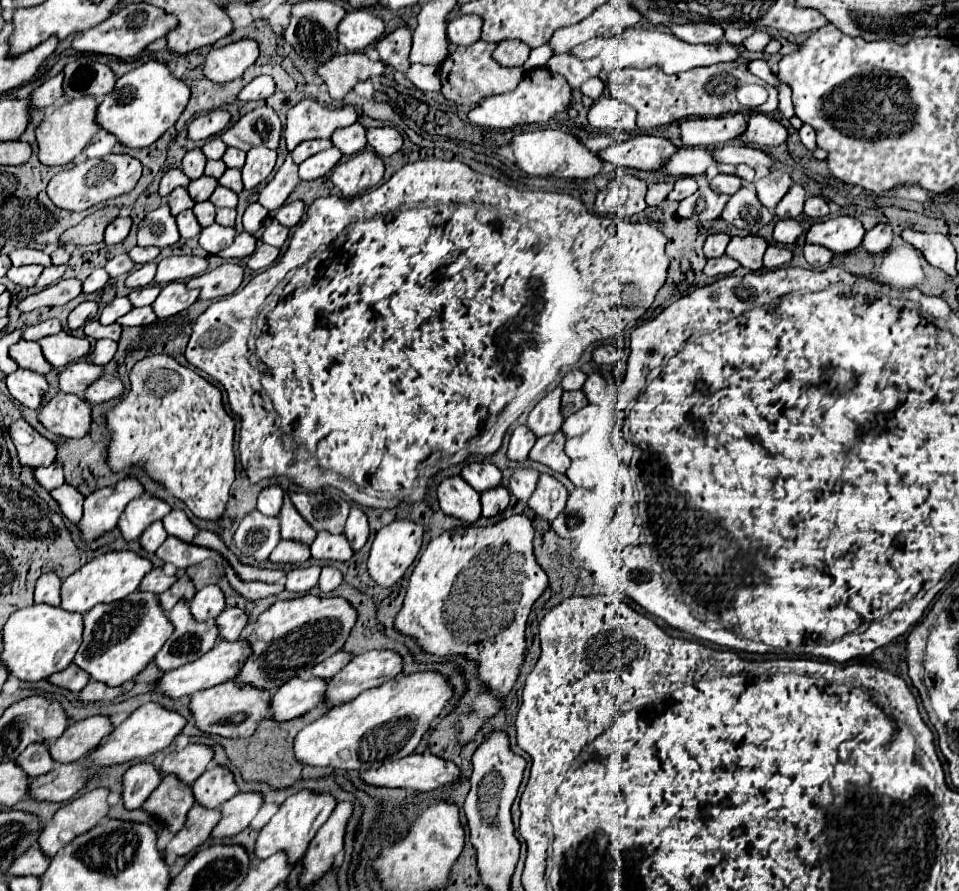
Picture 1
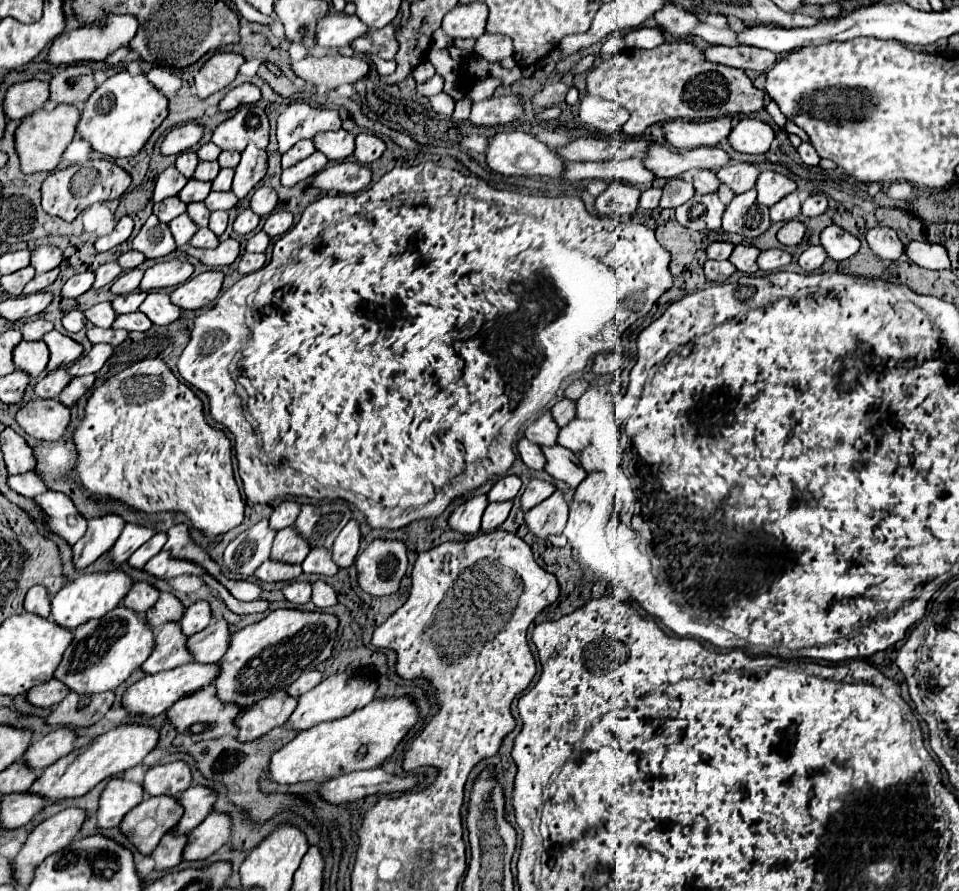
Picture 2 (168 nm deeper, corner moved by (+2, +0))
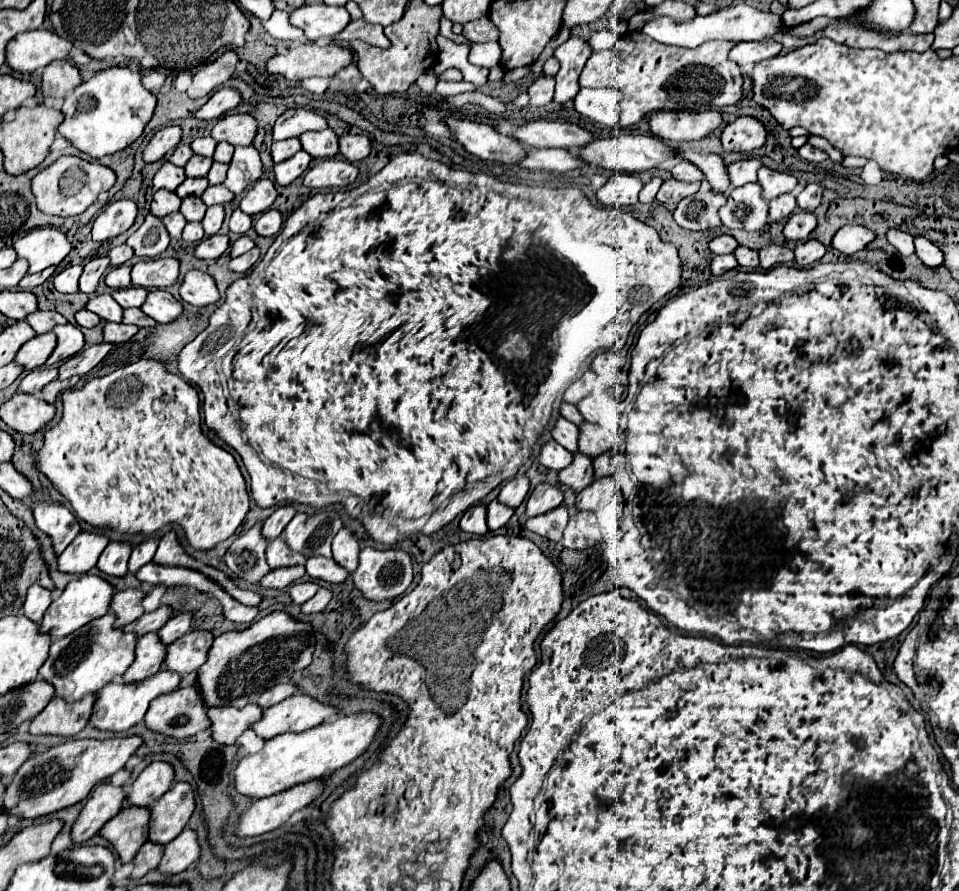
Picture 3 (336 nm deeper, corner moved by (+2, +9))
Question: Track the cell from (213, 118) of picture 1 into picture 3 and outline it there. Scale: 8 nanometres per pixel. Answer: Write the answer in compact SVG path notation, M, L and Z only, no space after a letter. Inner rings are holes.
M168 125L168 127L160 129L150 139L150 143L146 145L146 149L144 149L144 161L152 163L152 161L162 159L168 151L172 151L180 143L180 139L182 139L182 127L178 127L178 125Z

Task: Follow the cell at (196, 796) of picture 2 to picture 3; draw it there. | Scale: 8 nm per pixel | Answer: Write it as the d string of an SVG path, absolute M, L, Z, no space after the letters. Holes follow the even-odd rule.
M186 781L174 783L152 807L150 817L150 841L170 843L182 833L192 813L196 811L194 789Z

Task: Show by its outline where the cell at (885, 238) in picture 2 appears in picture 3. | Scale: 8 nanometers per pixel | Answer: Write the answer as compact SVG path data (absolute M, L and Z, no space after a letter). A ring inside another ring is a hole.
M888 229L886 231L886 239L888 243L892 243L902 255L912 255L914 253L914 243L912 243L912 235L904 233L900 229Z

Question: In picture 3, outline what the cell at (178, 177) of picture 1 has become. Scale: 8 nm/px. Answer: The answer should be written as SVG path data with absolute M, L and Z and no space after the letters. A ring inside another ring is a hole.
M166 161L166 163L158 169L158 173L154 175L154 179L152 179L152 189L154 189L154 191L158 191L158 189L174 191L184 179L186 179L184 167L178 167L178 165L172 165L170 161Z

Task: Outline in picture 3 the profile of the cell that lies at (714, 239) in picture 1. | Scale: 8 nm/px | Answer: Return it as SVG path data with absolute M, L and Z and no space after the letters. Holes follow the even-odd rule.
M718 235L710 241L710 251L712 253L734 253L736 247L738 247L738 243L732 235Z

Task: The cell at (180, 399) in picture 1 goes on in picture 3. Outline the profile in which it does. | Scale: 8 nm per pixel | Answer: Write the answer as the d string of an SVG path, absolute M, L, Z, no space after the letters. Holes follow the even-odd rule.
M140 359L124 365L104 377L88 381L82 389L64 391L62 399L62 419L46 431L46 441L36 461L40 471L72 503L78 519L96 527L114 527L126 533L146 535L168 523L180 523L188 543L196 549L210 549L238 529L250 505L238 463L202 431L196 389L182 377L170 373L162 361Z

